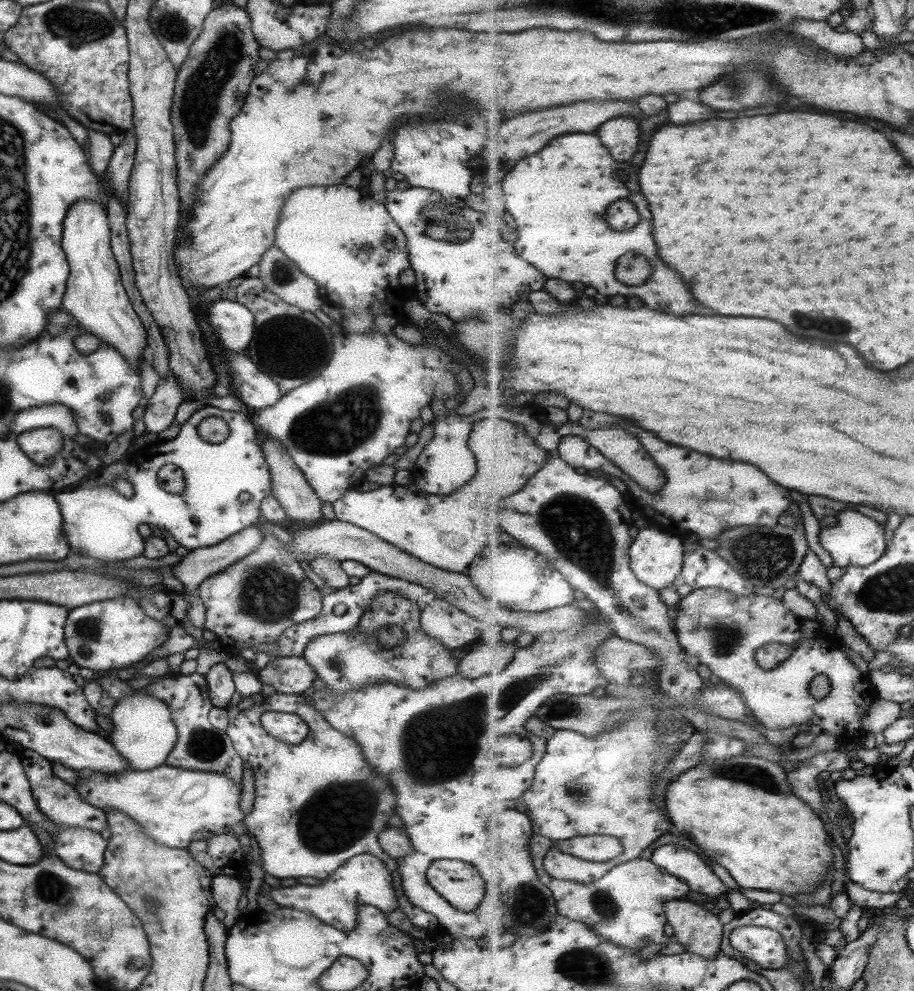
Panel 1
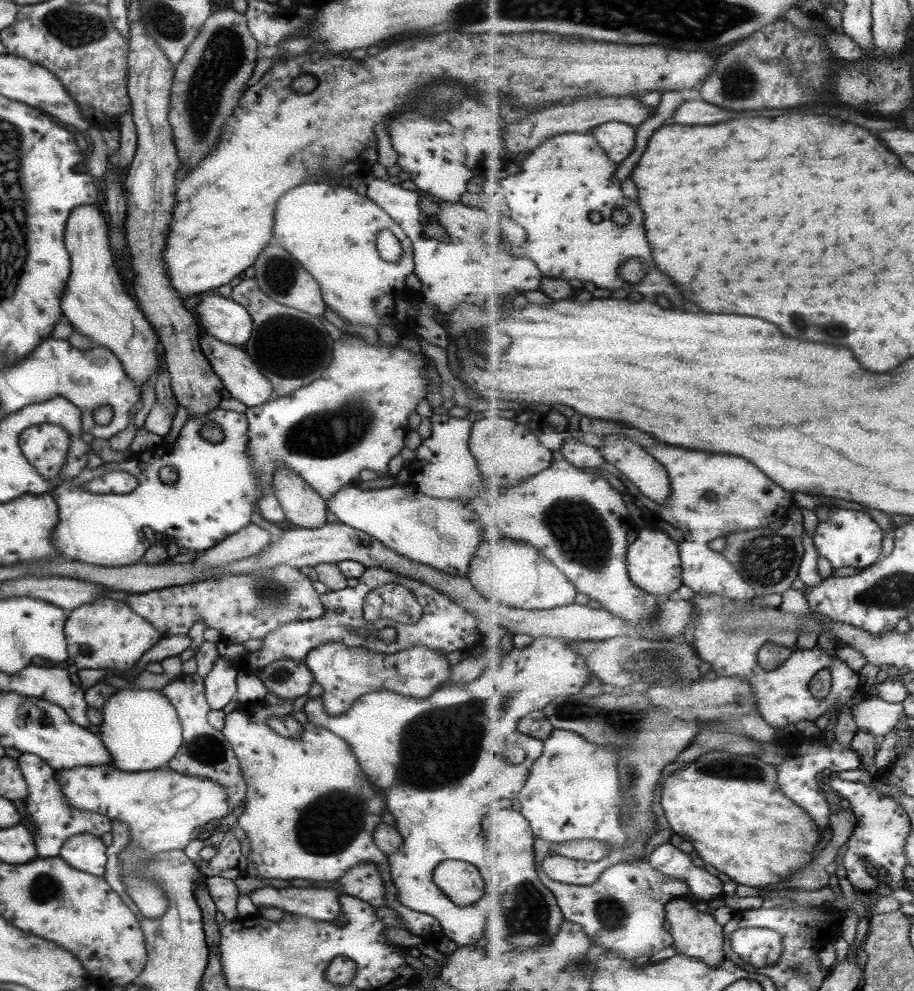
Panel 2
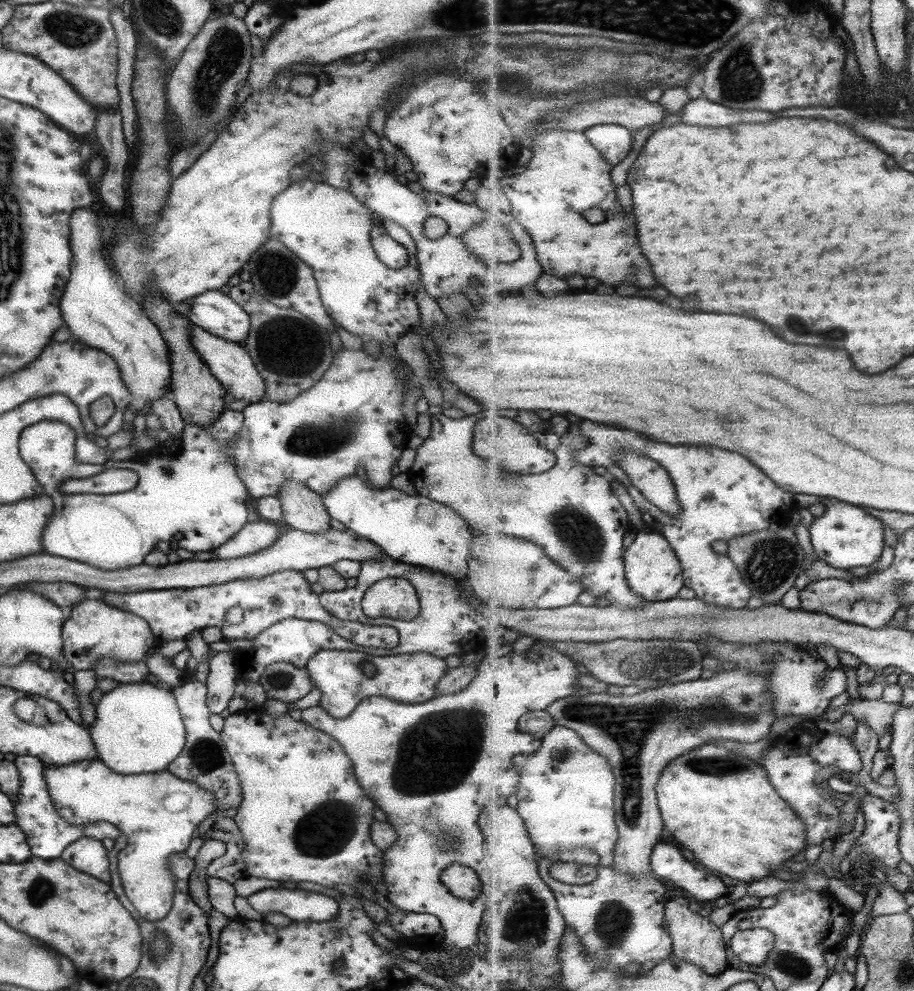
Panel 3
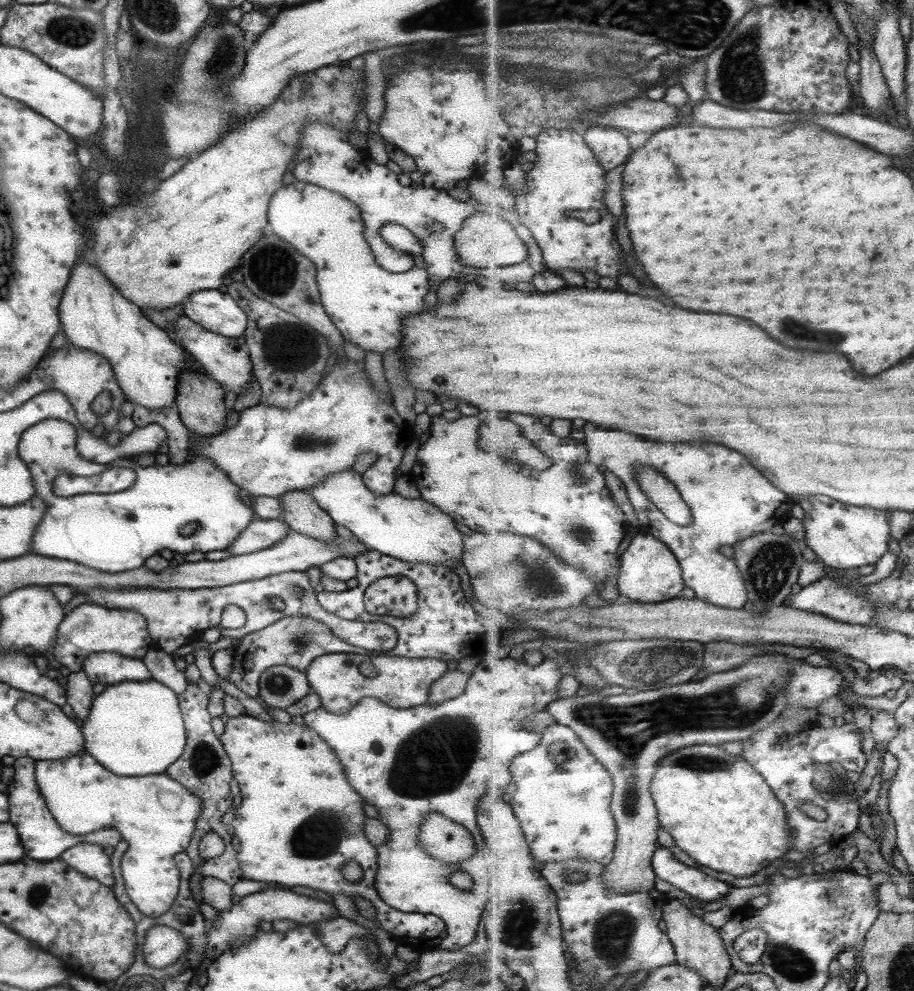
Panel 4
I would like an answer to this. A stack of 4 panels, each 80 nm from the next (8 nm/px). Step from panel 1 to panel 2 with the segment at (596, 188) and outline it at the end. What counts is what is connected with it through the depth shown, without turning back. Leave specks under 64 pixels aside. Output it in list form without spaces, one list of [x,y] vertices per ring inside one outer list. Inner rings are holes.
[[[580,133],[555,135],[543,142],[539,150],[522,157],[516,166],[519,168],[514,166],[493,176],[493,184],[487,184],[486,189],[501,208],[507,212],[511,208],[511,218],[527,231],[527,240],[516,248],[517,256],[533,258],[544,277],[577,280],[579,284],[591,282],[607,286],[609,290],[639,292],[651,302],[657,302],[659,294],[665,294],[679,306],[685,302],[673,280],[657,268],[645,234],[641,204],[625,198],[621,181],[615,176],[619,163],[611,160],[597,139]],[[623,206],[641,218],[631,218],[625,226],[615,224],[613,214]],[[595,211],[602,215],[599,224],[589,218]],[[629,258],[639,258],[647,268],[647,276],[653,278],[643,278],[639,284],[623,282],[619,266]]]

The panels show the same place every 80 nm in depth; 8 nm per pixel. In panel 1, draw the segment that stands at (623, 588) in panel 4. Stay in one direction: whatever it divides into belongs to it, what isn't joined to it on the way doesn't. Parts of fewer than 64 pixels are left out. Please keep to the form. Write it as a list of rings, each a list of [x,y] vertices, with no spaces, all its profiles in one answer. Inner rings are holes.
[[[651,526],[639,530],[630,548],[630,565],[634,573],[650,587],[660,592],[661,589],[672,587],[673,582],[682,574],[685,557],[683,538]]]

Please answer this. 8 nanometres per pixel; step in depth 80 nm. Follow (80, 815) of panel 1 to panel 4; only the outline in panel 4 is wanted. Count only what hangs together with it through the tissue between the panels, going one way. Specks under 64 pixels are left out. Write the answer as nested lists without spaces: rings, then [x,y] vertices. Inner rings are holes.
[[[23,757],[13,761],[14,777],[12,783],[7,786],[7,796],[9,807],[9,820],[17,834],[19,835],[20,844],[24,850],[24,856],[28,856],[36,861],[52,861],[70,846],[77,843],[91,843],[99,845],[101,848],[105,846],[114,847],[117,841],[120,841],[119,832],[115,829],[103,828],[103,830],[94,830],[85,834],[73,834],[65,832],[52,817],[44,798],[39,792],[37,781],[35,780],[35,759]]]

